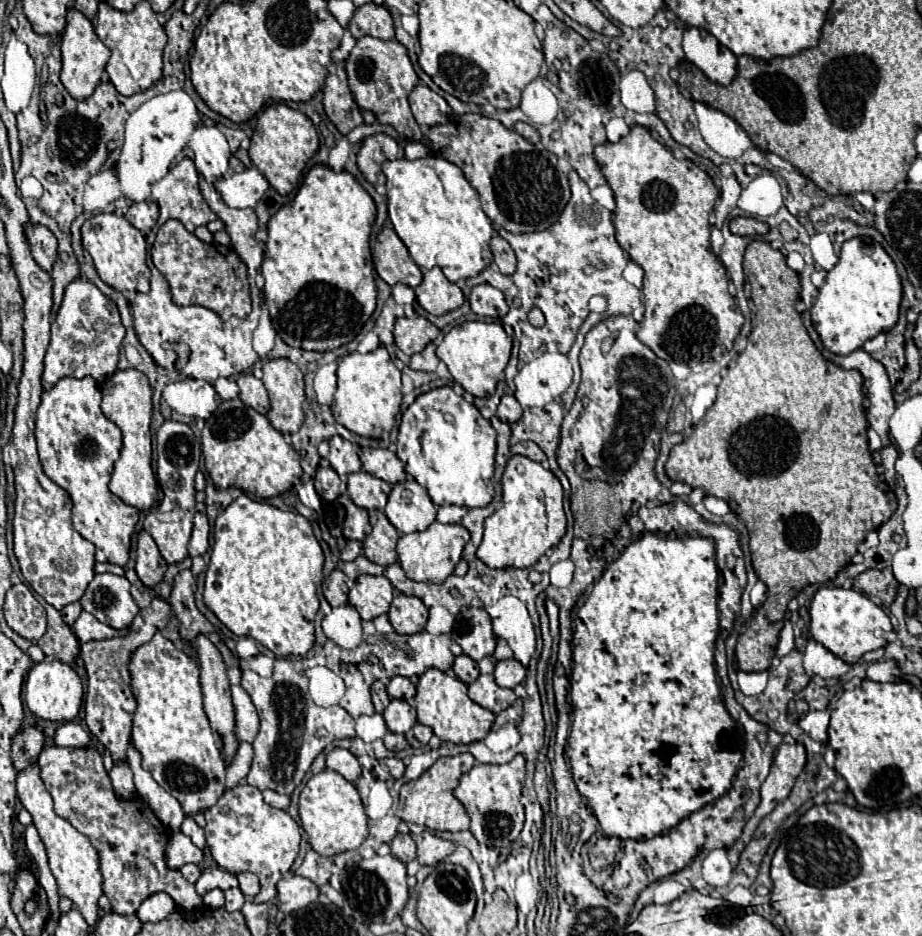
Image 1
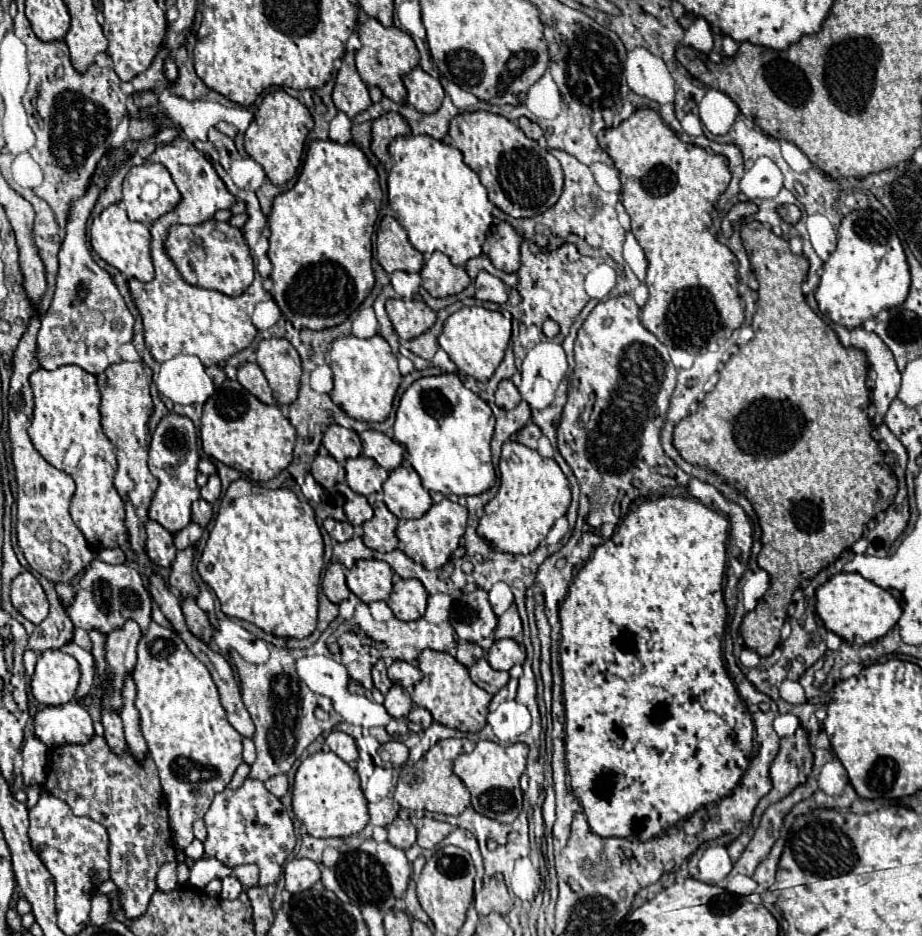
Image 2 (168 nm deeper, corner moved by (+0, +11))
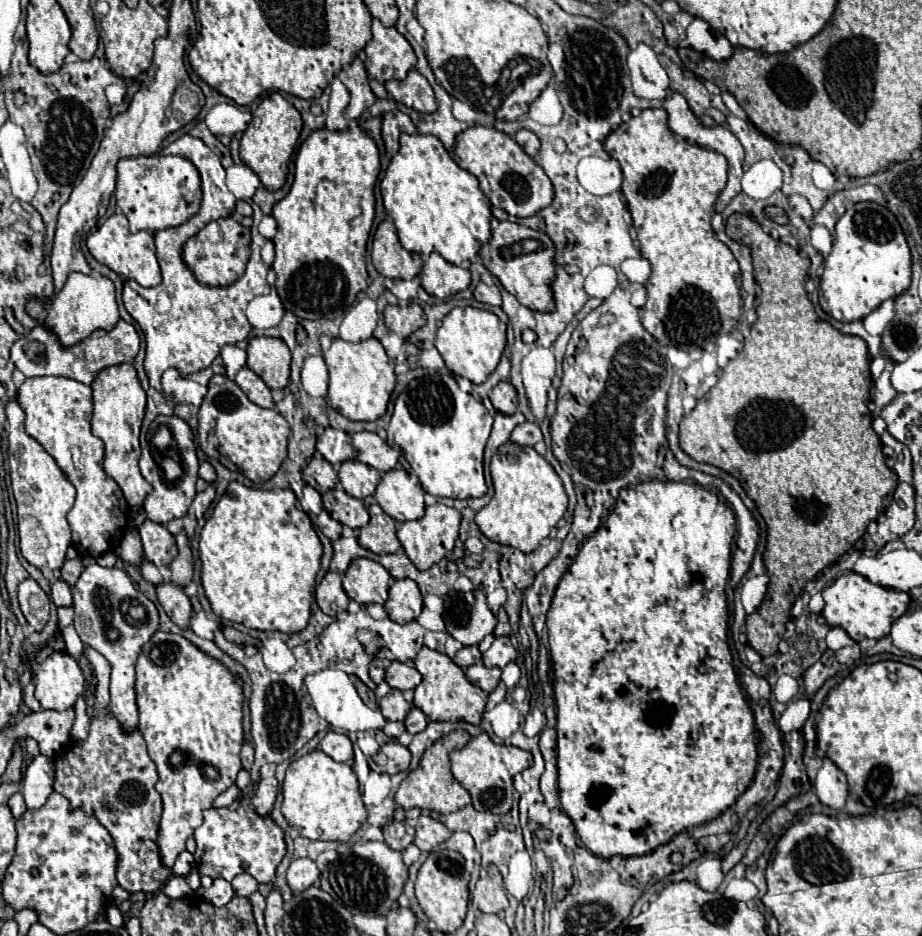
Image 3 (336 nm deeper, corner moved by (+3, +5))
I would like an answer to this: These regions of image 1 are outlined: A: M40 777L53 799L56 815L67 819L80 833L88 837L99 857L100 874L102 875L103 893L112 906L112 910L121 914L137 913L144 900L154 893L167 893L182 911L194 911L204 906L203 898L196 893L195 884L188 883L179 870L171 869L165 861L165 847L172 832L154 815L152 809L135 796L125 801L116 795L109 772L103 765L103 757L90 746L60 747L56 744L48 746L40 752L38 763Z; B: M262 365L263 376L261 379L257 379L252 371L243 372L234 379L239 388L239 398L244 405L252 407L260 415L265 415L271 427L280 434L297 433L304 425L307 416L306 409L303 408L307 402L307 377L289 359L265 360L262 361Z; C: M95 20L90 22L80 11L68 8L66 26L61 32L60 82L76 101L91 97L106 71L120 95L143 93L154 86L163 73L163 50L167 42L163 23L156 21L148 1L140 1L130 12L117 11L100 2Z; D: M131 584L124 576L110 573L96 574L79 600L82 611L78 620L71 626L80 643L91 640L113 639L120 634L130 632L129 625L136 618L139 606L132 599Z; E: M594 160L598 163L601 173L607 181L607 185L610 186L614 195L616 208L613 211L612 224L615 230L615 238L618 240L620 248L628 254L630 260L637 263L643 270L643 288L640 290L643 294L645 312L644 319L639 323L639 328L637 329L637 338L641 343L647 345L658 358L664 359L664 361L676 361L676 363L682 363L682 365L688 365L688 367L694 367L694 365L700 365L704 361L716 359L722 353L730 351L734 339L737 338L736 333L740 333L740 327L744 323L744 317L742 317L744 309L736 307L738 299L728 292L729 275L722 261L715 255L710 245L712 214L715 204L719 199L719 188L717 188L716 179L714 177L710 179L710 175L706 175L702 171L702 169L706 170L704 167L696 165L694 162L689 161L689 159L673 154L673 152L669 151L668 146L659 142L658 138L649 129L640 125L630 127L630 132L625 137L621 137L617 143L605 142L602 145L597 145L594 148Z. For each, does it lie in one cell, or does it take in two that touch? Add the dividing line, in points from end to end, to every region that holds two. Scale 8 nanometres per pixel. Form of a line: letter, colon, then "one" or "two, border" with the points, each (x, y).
A: one
B: two, border (261, 379), (268, 395), (269, 409), (266, 415)
C: two, border (93, 22), (92, 25), (97, 38), (110, 52), (109, 58), (105, 63), (105, 70)
D: two, border (82, 610), (90, 612), (99, 621), (117, 629), (128, 627)
E: one

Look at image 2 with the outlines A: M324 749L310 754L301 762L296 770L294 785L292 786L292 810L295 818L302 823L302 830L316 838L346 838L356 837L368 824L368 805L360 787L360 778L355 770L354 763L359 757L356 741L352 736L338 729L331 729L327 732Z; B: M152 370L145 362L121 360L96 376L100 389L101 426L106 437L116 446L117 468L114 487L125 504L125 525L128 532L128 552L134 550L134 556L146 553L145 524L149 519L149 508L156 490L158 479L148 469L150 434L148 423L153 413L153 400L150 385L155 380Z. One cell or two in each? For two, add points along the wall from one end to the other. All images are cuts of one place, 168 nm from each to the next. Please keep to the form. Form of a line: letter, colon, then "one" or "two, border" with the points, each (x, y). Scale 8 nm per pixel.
A: two, border (325, 748), (333, 751), (346, 762), (353, 764)
B: one

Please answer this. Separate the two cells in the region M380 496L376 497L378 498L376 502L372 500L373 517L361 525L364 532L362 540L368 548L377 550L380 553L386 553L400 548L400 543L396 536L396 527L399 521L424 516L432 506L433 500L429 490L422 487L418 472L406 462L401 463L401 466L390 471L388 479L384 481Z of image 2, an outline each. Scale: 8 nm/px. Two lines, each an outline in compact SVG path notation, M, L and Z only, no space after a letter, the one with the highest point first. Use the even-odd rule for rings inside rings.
M406 462L390 471L380 496L399 521L424 516L433 503L429 490L422 487L418 472Z
M376 497L376 502L372 500L373 517L361 525L363 528L362 540L364 545L380 553L392 552L400 548L398 537L396 536L396 527L399 518L393 516L388 511L381 497Z

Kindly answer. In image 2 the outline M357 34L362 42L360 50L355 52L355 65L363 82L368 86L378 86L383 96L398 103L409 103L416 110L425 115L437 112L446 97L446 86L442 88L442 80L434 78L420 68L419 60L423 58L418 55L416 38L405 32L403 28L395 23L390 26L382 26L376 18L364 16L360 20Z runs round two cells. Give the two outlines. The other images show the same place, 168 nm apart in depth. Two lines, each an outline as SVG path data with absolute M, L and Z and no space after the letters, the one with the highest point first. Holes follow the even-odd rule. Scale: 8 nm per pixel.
M364 16L360 20L357 34L362 42L360 50L355 52L355 65L357 72L360 74L363 82L368 86L378 86L383 92L383 96L394 100L398 103L407 103L406 87L402 82L404 76L407 76L413 68L419 65L419 60L423 58L422 54L418 55L416 38L405 32L403 28L395 23L390 26L382 26L376 18Z
M416 66L404 76L402 82L406 87L406 101L416 110L428 115L440 109L447 90L446 86L440 86L442 80L434 78L420 66Z

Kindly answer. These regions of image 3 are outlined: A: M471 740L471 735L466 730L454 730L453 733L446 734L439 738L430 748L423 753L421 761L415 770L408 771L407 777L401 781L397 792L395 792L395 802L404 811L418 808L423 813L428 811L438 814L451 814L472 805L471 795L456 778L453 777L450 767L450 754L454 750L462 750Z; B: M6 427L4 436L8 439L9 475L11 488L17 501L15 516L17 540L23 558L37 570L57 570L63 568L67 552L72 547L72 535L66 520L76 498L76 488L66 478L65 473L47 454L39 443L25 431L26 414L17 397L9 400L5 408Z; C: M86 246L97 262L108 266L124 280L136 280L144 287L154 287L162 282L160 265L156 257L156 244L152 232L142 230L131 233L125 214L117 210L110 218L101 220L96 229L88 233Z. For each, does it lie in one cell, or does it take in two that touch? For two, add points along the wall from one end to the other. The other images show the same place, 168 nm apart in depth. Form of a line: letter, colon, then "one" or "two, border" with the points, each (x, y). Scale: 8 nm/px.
A: one
B: one
C: one

